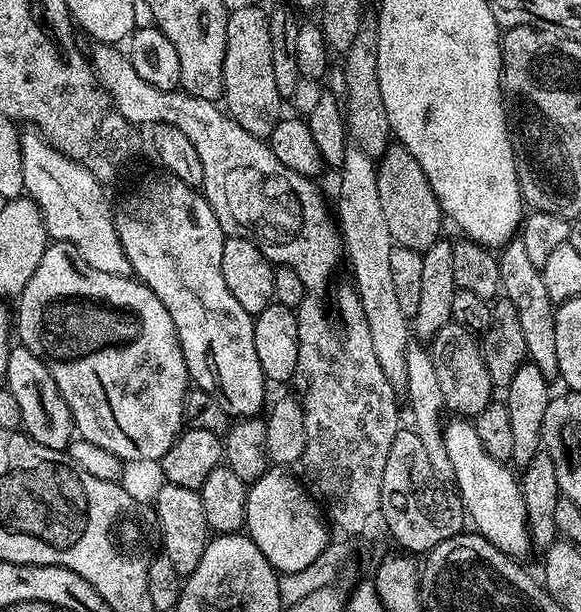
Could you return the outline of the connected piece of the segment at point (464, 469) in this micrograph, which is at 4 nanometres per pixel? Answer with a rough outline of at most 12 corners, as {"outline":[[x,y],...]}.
{"outline":[[449,421],[454,489],[475,533],[511,558],[533,544],[526,500],[471,421]]}

